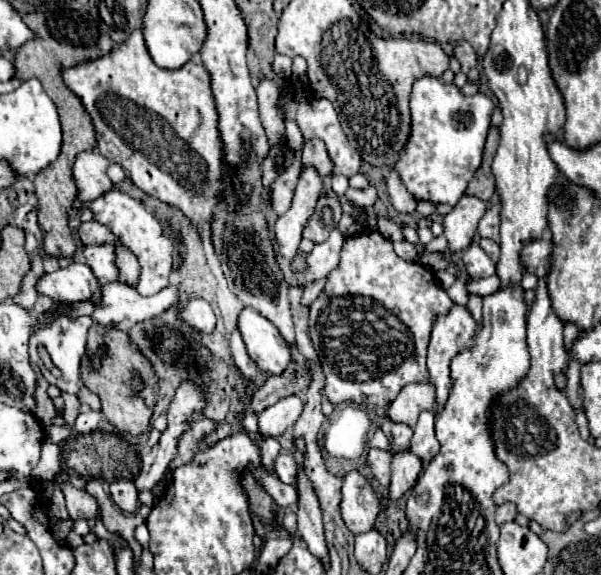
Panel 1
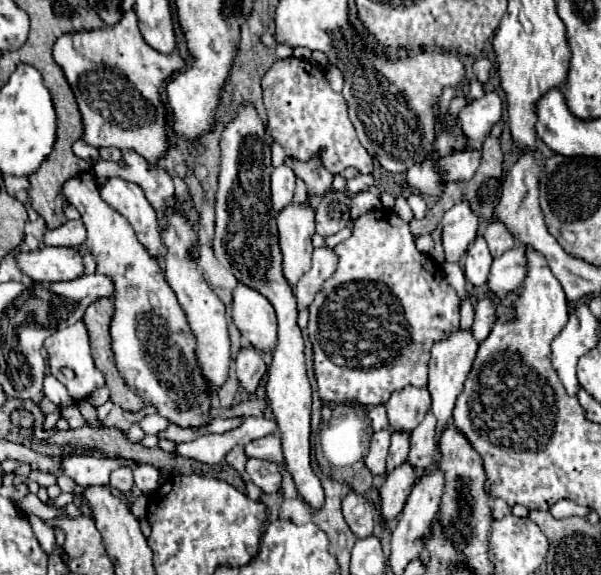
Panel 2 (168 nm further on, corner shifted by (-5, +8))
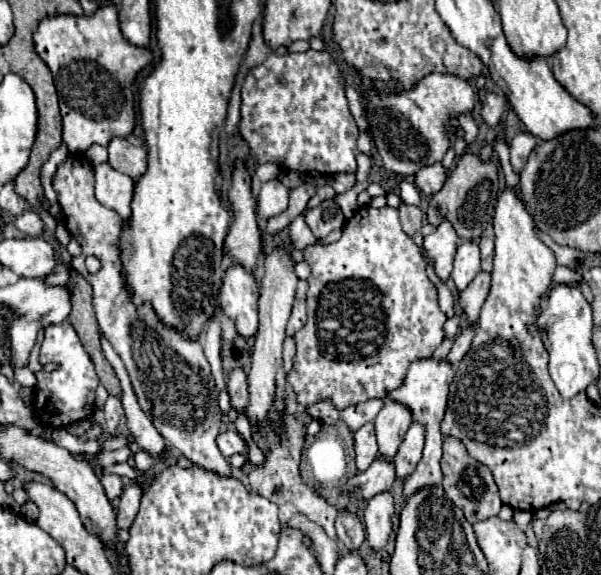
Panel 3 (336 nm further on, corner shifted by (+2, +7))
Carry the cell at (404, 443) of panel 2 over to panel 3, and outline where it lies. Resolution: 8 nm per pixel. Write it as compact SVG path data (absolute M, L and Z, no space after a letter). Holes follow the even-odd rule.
M378 458L378 460L374 460L374 464L366 472L360 472L354 478L350 478L348 488L352 492L356 492L356 496L370 500L376 494L390 490L394 480L396 480L396 472L394 472L392 460Z

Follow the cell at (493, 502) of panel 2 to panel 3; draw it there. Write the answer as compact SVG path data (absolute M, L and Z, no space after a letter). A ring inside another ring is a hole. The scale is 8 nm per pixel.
M450 436L444 438L442 474L444 474L442 488L444 488L446 498L464 512L464 516L470 524L476 524L476 522L488 520L492 516L498 516L502 504L500 504L498 488L492 480L492 474L488 472L488 468L484 468L484 464L480 464L480 462L476 462L468 456L468 452L466 452L464 444L460 444L460 440L450 438Z

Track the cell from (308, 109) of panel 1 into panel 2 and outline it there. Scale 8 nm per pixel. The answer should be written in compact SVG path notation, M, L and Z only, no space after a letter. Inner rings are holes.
M289 57L275 61L261 79L263 103L267 109L267 131L275 143L279 143L287 157L307 161L319 155L319 161L333 175L347 167L355 167L359 173L373 171L373 159L359 143L353 123L347 115L347 101L341 93L329 87L325 71L311 61Z

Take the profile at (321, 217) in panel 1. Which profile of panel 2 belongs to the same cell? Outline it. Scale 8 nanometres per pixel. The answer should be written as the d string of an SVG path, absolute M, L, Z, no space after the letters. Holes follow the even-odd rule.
M327 191L315 209L315 225L321 237L335 235L349 221L351 199L343 191Z

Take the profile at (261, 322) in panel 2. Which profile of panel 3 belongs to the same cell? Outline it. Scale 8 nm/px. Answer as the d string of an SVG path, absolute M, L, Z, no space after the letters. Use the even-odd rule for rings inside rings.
M230 266L224 274L220 288L220 308L236 324L236 330L244 338L252 338L258 332L258 282L240 266Z

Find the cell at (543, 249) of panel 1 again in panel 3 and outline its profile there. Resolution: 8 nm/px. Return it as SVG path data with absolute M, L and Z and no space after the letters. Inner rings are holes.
M480 272L470 284L468 288L460 294L460 306L464 308L468 320L472 324L478 322L478 316L480 316L480 310L488 298L488 292L490 292L490 284L492 284L492 274L490 272Z

